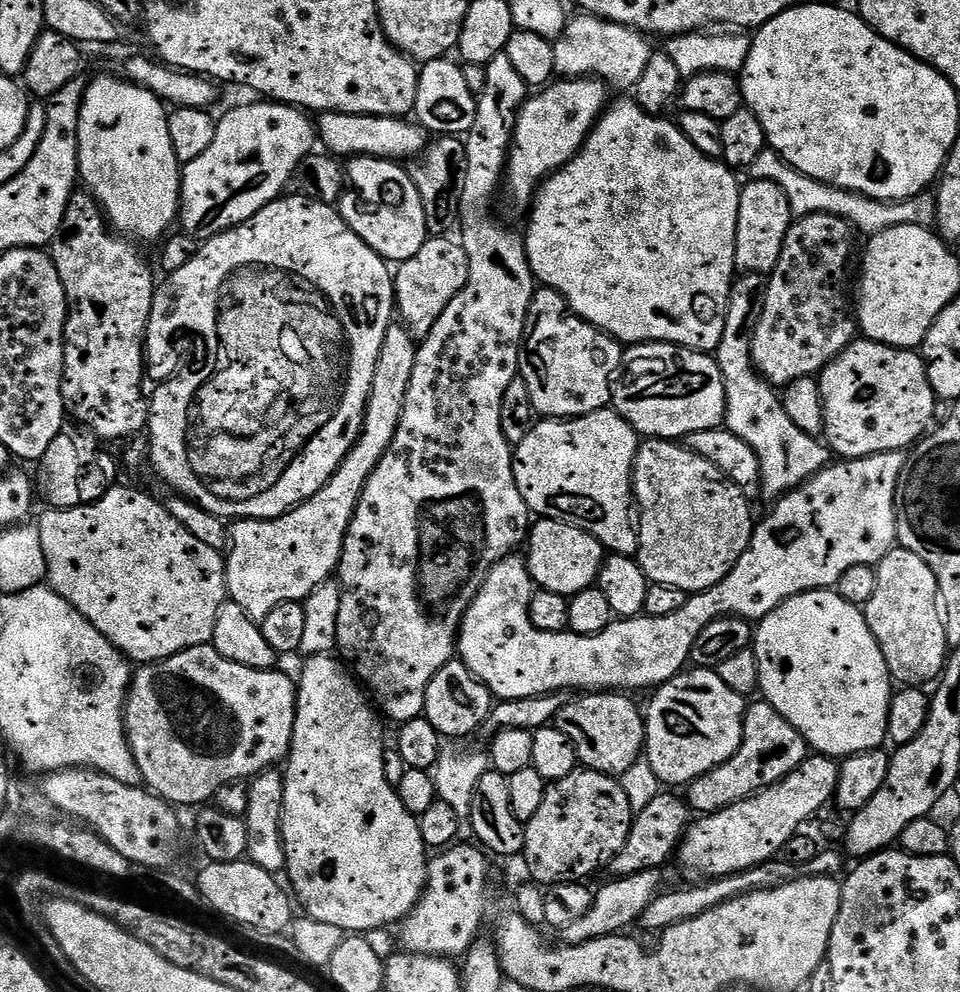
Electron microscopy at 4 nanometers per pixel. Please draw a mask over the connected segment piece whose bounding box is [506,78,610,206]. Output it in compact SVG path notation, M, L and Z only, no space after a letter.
M564 78L524 101L524 109L516 119L516 132L512 135L506 169L506 192L508 188L514 203L531 205L537 188L580 153L596 121L610 103L608 92L609 85L602 80Z

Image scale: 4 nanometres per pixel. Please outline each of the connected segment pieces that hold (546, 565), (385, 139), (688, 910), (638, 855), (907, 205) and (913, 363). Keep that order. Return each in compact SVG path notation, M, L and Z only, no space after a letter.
M537 519L526 536L528 572L537 589L569 598L595 585L606 550L586 530L557 520Z
M322 112L318 116L318 140L337 158L372 156L376 160L407 162L420 155L426 147L426 133L419 123L394 116L367 116Z
M774 858L766 863L757 865L755 868L748 868L744 872L702 882L700 886L659 893L652 900L650 906L643 911L637 920L637 925L639 928L653 932L653 934L661 932L671 925L697 917L698 914L714 909L727 901L732 901L736 897L745 896L747 893L757 892L762 889L774 889L778 885L788 884L792 880L799 879L799 876L800 870L798 868Z
M659 794L645 809L635 813L632 829L626 838L626 846L618 850L610 865L613 877L629 876L639 872L650 872L663 869L668 859L673 859L679 849L681 840L688 830L690 823L690 809L683 799L676 796Z
M765 147L764 152L758 154L758 158L754 158L754 162L747 170L754 180L765 180L782 186L782 194L786 194L786 202L790 202L790 210L796 218L810 214L830 214L852 225L857 233L865 232L865 237L868 238L894 226L913 224L931 229L936 223L936 197L931 191L922 192L909 200L872 200L857 192L835 188L833 184L823 184L794 170L773 148L769 147Z
M857 338L819 372L818 379L824 407L822 436L827 447L844 460L861 460L864 456L883 452L904 452L911 449L933 423L931 420L936 412L938 398L930 386L924 358L919 351Z

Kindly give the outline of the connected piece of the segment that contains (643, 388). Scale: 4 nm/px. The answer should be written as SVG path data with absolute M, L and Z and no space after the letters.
M637 344L623 353L622 371L614 384L612 404L620 417L641 437L679 441L694 434L694 430L710 430L724 424L722 370L707 352L696 352L678 344Z

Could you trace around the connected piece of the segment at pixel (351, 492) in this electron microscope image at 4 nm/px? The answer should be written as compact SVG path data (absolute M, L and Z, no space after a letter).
M393 322L388 327L382 350L378 350L378 366L374 366L374 382L370 386L360 437L325 488L284 516L273 520L237 519L231 525L224 562L228 600L242 606L250 619L264 620L282 602L303 602L311 592L333 579L340 567L342 546L362 490L378 462L382 462L382 454L394 442L406 406L406 390L410 390L410 378L414 375L417 347L417 341L403 324Z

